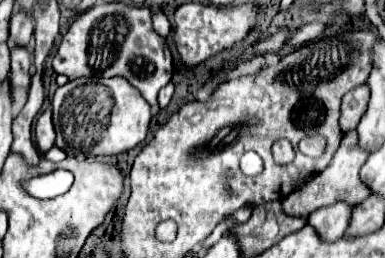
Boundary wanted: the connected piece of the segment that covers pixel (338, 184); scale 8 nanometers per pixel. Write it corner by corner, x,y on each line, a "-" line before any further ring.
356,132
344,134
340,148
336,150
328,168
324,172
320,172
300,192
292,192
290,196
286,196
282,200
282,212
286,212
288,216
310,216
316,208
324,208
324,206
330,206
336,202
346,202
350,206
358,206
362,200
368,198
368,188
364,188
364,184
360,184
360,176
358,176
366,158
368,158
368,154
358,146
358,134

